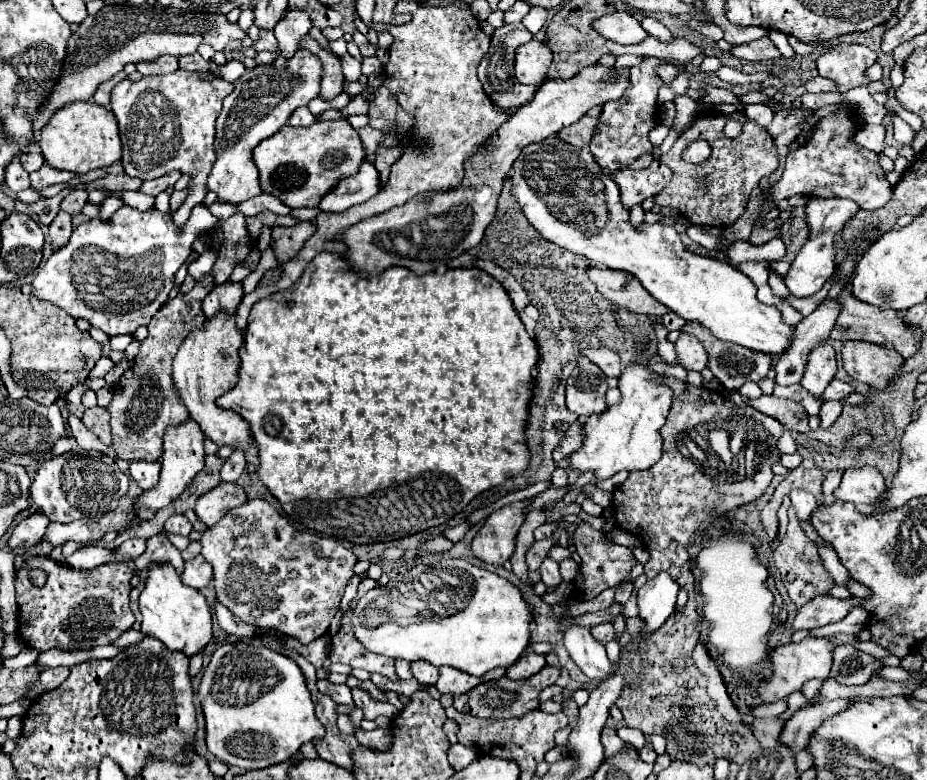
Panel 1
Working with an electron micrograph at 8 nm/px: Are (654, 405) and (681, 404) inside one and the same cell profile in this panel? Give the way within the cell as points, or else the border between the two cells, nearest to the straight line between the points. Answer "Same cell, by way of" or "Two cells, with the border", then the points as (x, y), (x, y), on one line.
Two cells, with the border (629, 472), (640, 472), (650, 469), (662, 456), (663, 439), (660, 435), (660, 429), (666, 422), (673, 399), (672, 388), (663, 380), (662, 376)

